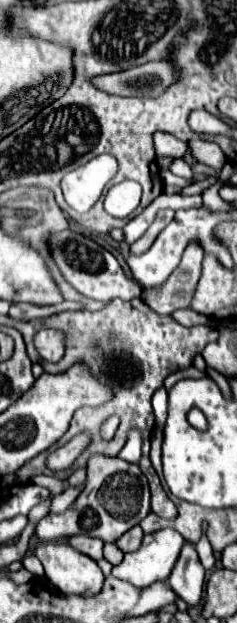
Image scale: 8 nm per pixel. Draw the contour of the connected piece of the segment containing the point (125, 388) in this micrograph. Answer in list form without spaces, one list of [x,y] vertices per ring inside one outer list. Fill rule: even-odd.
[[[113,300],[105,310],[101,312],[63,312],[57,316],[49,316],[49,318],[41,318],[41,320],[29,320],[29,322],[19,322],[19,332],[25,338],[27,344],[27,354],[31,358],[31,362],[39,362],[43,364],[45,372],[63,372],[69,366],[73,366],[75,362],[87,362],[89,366],[99,366],[99,358],[107,358],[109,362],[115,364],[115,372],[117,376],[113,376],[111,384],[115,386],[115,398],[99,408],[79,408],[71,420],[69,432],[63,436],[63,440],[71,440],[73,436],[77,436],[77,432],[87,432],[91,438],[91,444],[74,462],[71,468],[61,470],[55,474],[55,478],[59,480],[67,480],[71,476],[73,470],[80,467],[87,467],[88,459],[91,454],[101,452],[105,456],[117,456],[117,452],[123,448],[125,440],[127,440],[127,432],[131,428],[139,428],[143,432],[143,464],[139,464],[145,472],[145,476],[149,478],[149,488],[151,488],[151,510],[161,516],[161,518],[175,518],[177,516],[177,508],[175,504],[169,500],[169,496],[165,494],[165,490],[161,488],[161,482],[149,462],[149,434],[155,426],[155,416],[151,410],[151,396],[157,388],[163,386],[165,376],[169,376],[171,372],[179,370],[179,368],[187,368],[193,362],[193,356],[199,354],[203,350],[203,346],[207,346],[209,342],[217,340],[217,332],[213,332],[213,328],[207,326],[195,326],[195,328],[185,328],[181,324],[177,324],[173,318],[167,316],[157,316],[155,312],[151,312],[147,308],[147,304],[143,300]],[[41,328],[57,328],[67,332],[67,350],[65,356],[57,362],[57,364],[47,364],[41,360],[41,356],[35,352],[33,348],[33,336],[37,330]],[[115,334],[119,338],[109,340],[107,336]],[[97,338],[105,338],[105,348],[99,344],[99,348],[95,346]],[[117,414],[121,418],[119,430],[115,432],[111,442],[101,442],[99,438],[99,426],[101,422],[111,416]]]

